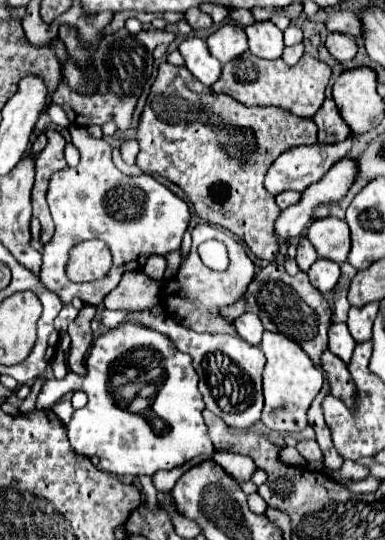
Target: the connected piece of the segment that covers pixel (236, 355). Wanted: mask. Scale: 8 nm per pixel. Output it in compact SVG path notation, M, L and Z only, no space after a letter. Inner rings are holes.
M101 311L101 321L105 327L115 329L119 323L127 319L137 319L143 325L149 325L161 333L167 333L169 339L181 353L193 357L193 367L199 375L199 391L209 411L221 417L233 429L249 429L261 417L263 409L263 391L261 391L261 373L267 363L263 351L257 345L249 345L247 341L239 339L239 335L211 335L211 333L195 333L191 329L181 327L167 315L147 317L143 313L123 313L123 311Z

